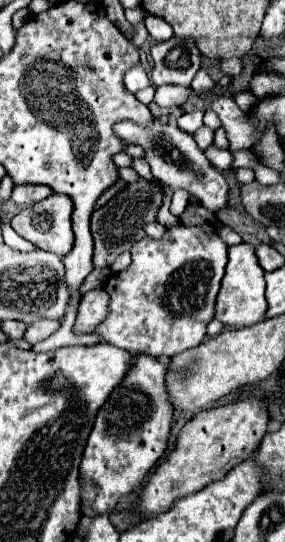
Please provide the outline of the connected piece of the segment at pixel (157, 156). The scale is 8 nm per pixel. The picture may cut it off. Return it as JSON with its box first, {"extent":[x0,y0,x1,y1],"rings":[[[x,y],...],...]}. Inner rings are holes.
{"extent":[113,118,227,212],"rings":[[[155,118],[151,124],[143,124],[143,126],[137,126],[131,120],[119,120],[113,124],[113,132],[117,138],[121,138],[133,146],[141,146],[145,150],[143,158],[151,166],[151,174],[155,178],[159,178],[163,184],[167,184],[169,188],[185,190],[189,196],[195,196],[197,200],[201,200],[201,204],[209,212],[219,212],[227,206],[227,182],[225,182],[223,174],[211,166],[211,162],[207,160],[203,150],[197,148],[193,134],[181,130],[179,126],[163,124],[159,118]]]}

